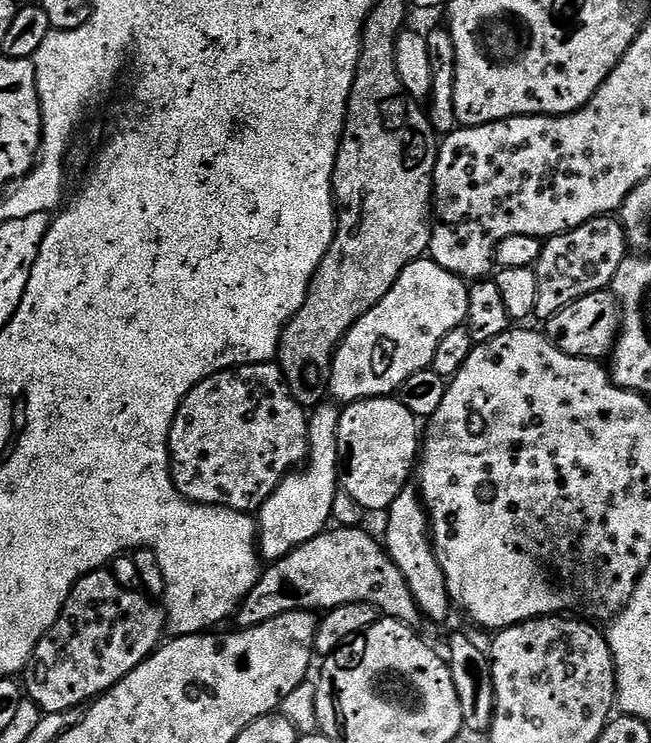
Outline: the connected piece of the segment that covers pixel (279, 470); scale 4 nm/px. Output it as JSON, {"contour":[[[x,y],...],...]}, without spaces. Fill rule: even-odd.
{"contour":[[[279,363],[244,364],[241,368],[229,368],[227,372],[214,374],[198,382],[198,386],[194,386],[190,394],[186,394],[176,417],[172,419],[172,429],[168,435],[168,459],[172,465],[172,481],[176,483],[176,489],[195,504],[213,504],[219,508],[233,508],[236,512],[255,513],[266,502],[266,498],[270,498],[272,491],[283,482],[285,476],[301,467],[308,459],[308,418],[309,413],[290,394]]]}

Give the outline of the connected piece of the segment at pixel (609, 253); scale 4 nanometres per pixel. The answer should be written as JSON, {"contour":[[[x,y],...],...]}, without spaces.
{"contour":[[[612,214],[582,222],[582,226],[574,226],[569,232],[547,237],[540,245],[540,256],[534,265],[538,278],[535,319],[540,322],[549,320],[558,314],[558,310],[570,306],[570,302],[578,302],[578,298],[586,298],[586,294],[605,291],[629,252],[624,227]]]}

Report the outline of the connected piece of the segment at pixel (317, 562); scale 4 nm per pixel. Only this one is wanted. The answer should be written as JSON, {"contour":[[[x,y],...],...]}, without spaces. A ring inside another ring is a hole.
{"contour":[[[334,528],[319,532],[317,536],[310,538],[310,542],[302,542],[302,546],[290,550],[286,558],[271,561],[261,571],[258,582],[250,590],[250,594],[246,594],[246,598],[234,613],[237,629],[262,626],[262,622],[278,618],[278,614],[290,614],[301,610],[323,614],[329,608],[340,608],[343,604],[368,604],[385,617],[405,622],[417,619],[418,609],[412,601],[410,586],[402,578],[402,570],[394,566],[383,543],[360,528]]]}

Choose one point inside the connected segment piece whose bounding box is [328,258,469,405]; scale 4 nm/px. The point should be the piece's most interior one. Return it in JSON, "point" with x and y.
{"point":[398,338]}

